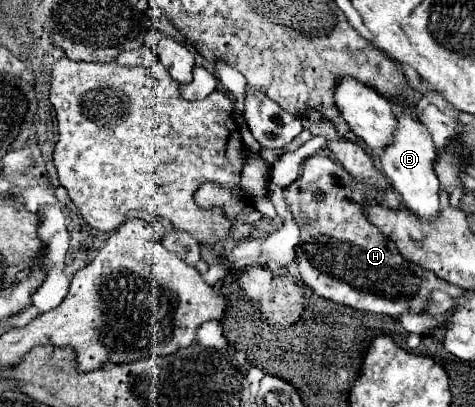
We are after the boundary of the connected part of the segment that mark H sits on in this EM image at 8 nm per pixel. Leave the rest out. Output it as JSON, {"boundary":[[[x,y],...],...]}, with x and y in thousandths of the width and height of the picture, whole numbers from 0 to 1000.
{"boundary":[[[659,378],[638,398],[638,428],[600,462],[600,496],[621,521],[625,550],[638,550],[638,595],[625,604],[625,663],[638,693],[676,732],[726,747],[735,757],[785,771],[840,776],[853,762],[891,767],[899,752],[899,688],[891,683],[895,663],[869,644],[857,644],[836,604],[806,580],[764,526],[764,462],[743,452],[739,432],[705,393]]]}

